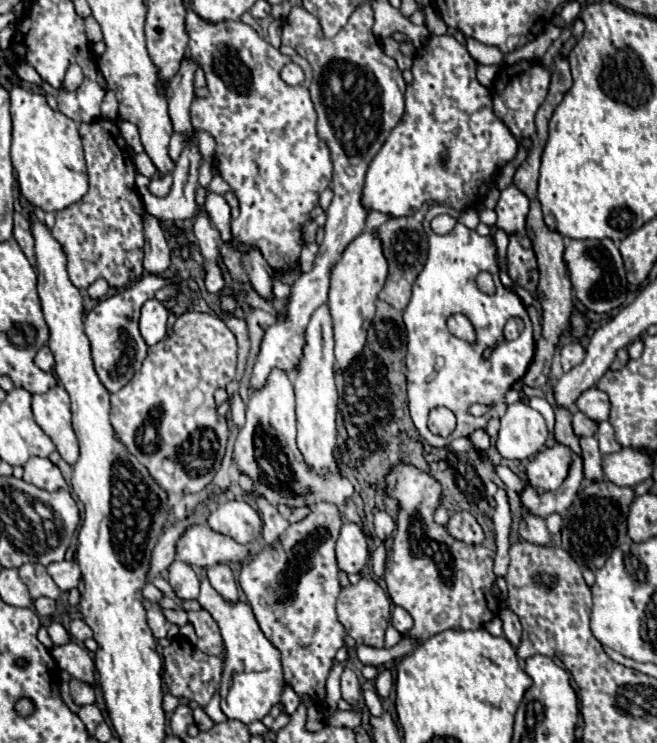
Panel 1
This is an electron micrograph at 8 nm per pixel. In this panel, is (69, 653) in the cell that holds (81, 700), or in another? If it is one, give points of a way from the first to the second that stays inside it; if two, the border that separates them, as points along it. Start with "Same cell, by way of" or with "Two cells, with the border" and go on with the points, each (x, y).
Two cells, with the border (72, 678), (79, 680), (80, 682), (84, 682), (84, 684), (88, 684), (88, 686), (91, 686), (93, 689), (97, 690)

